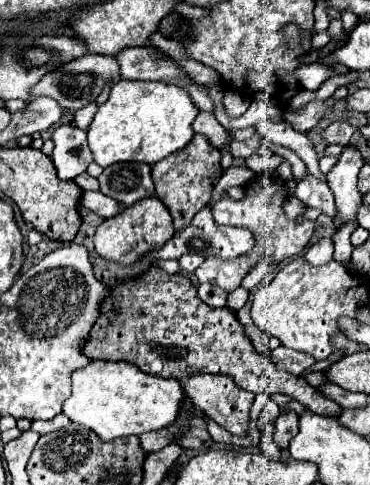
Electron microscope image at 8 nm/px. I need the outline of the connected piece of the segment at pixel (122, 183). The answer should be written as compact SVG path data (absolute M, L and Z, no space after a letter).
M116 163L104 169L98 181L100 193L116 199L124 209L154 195L150 165L146 163Z

